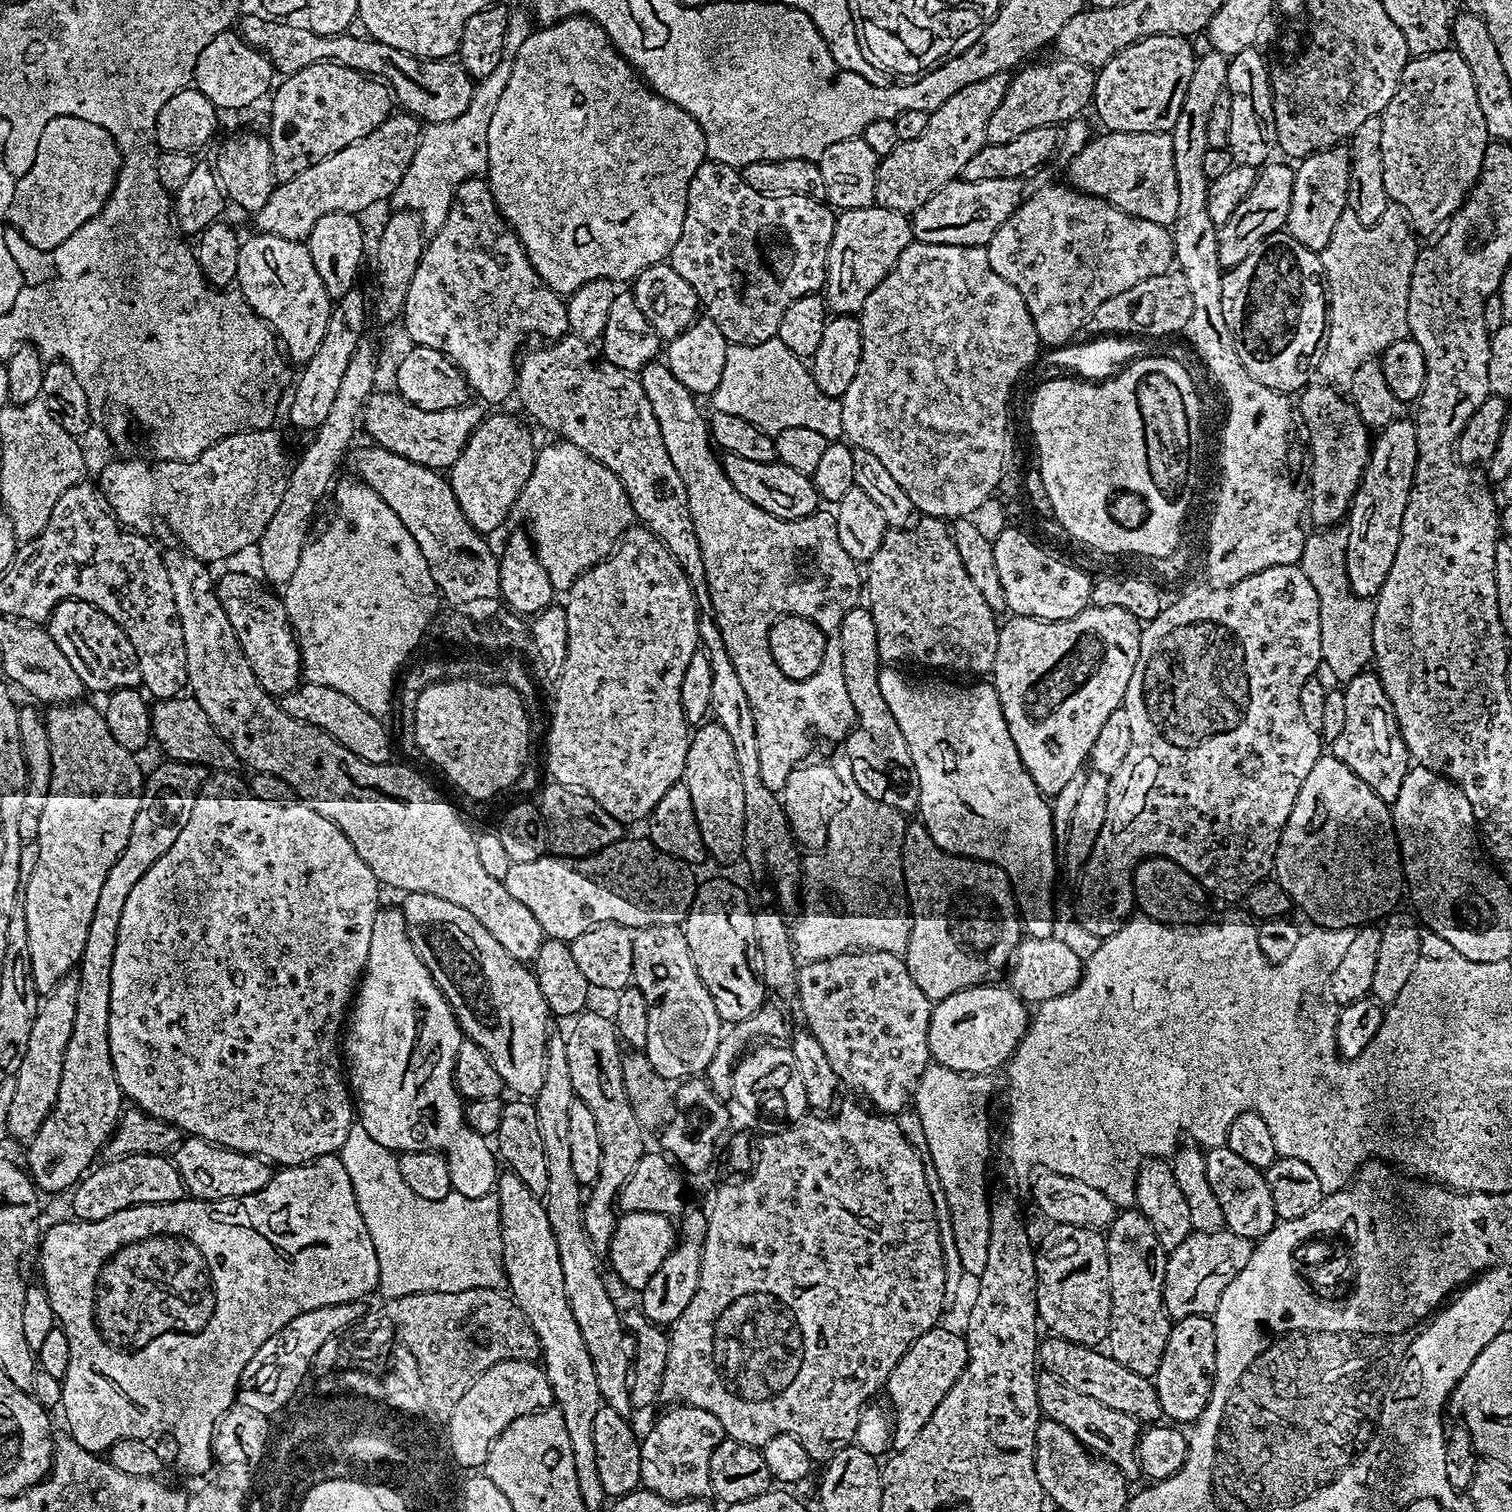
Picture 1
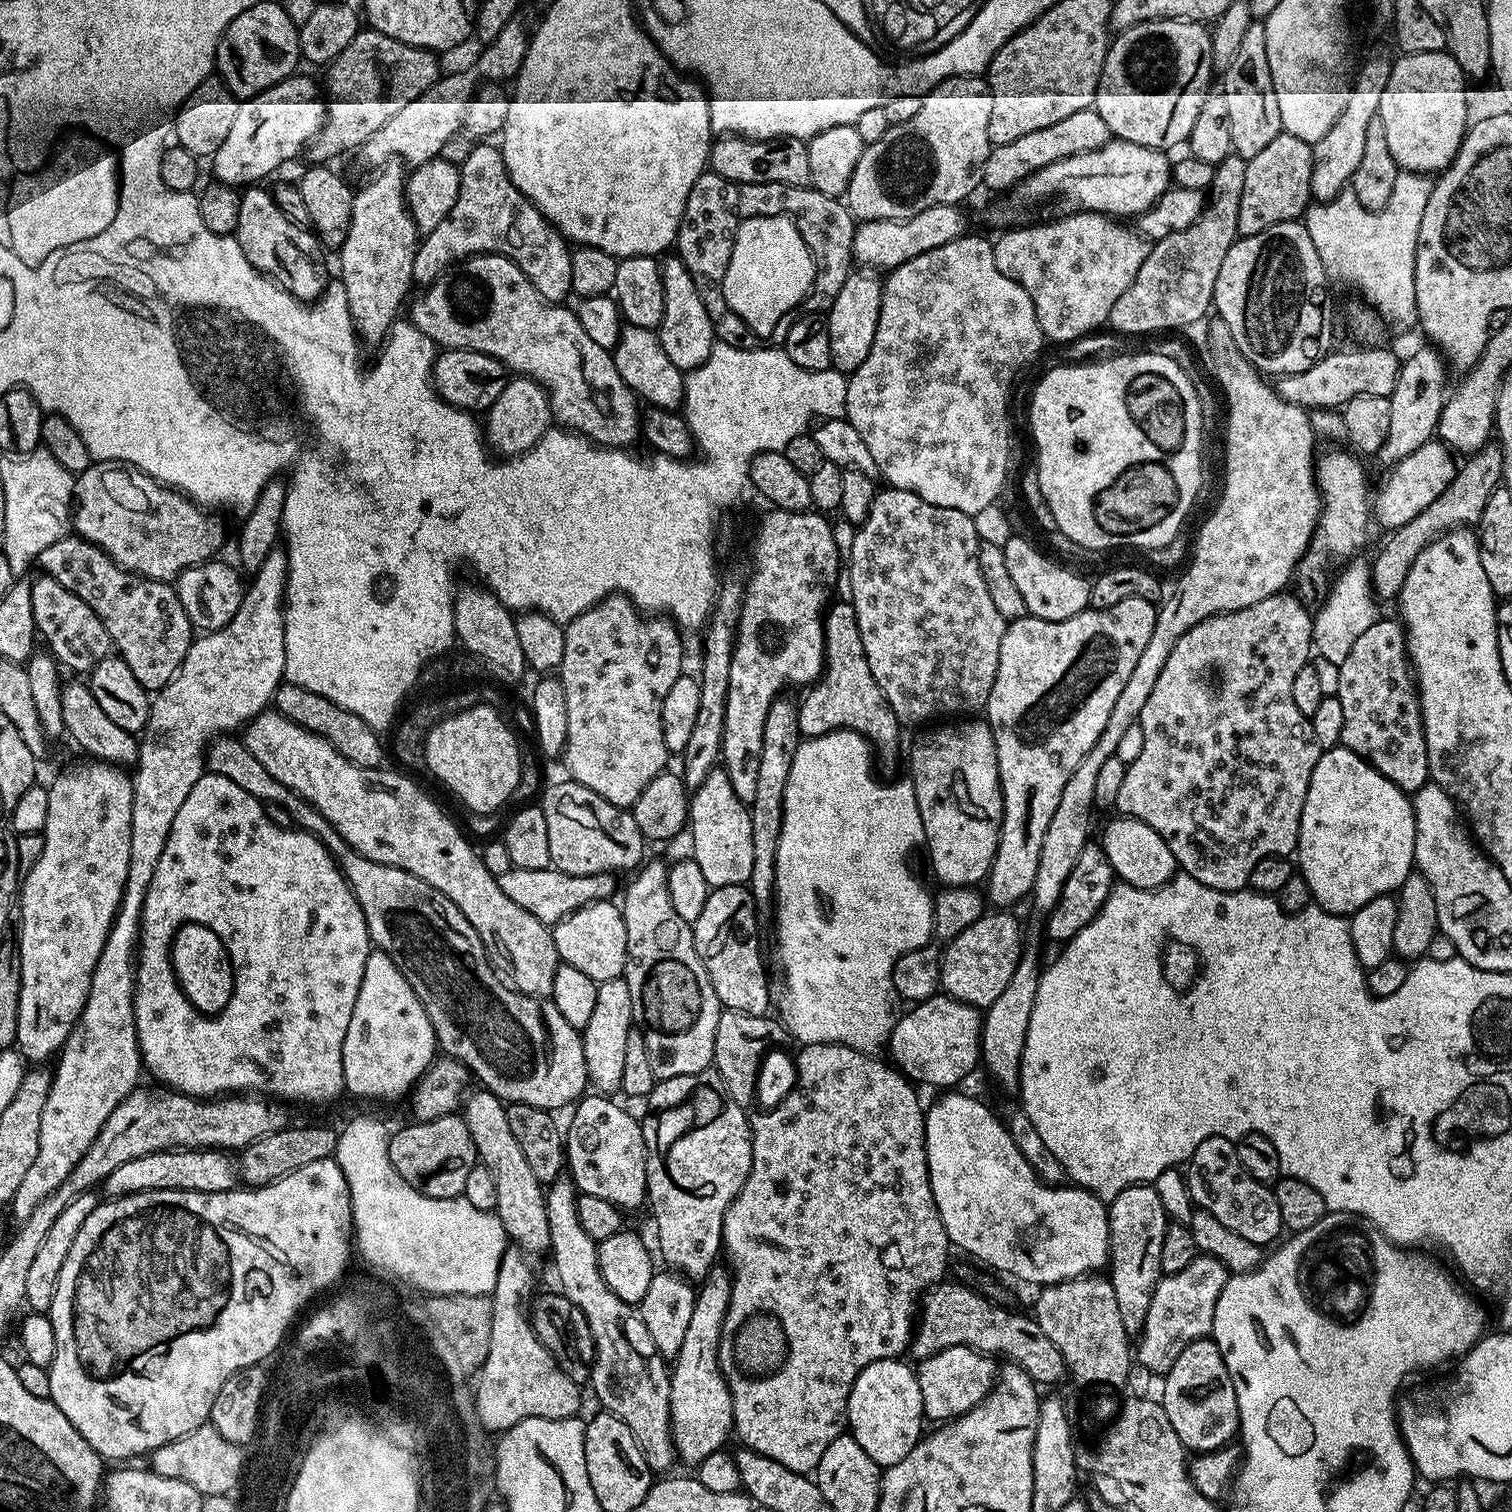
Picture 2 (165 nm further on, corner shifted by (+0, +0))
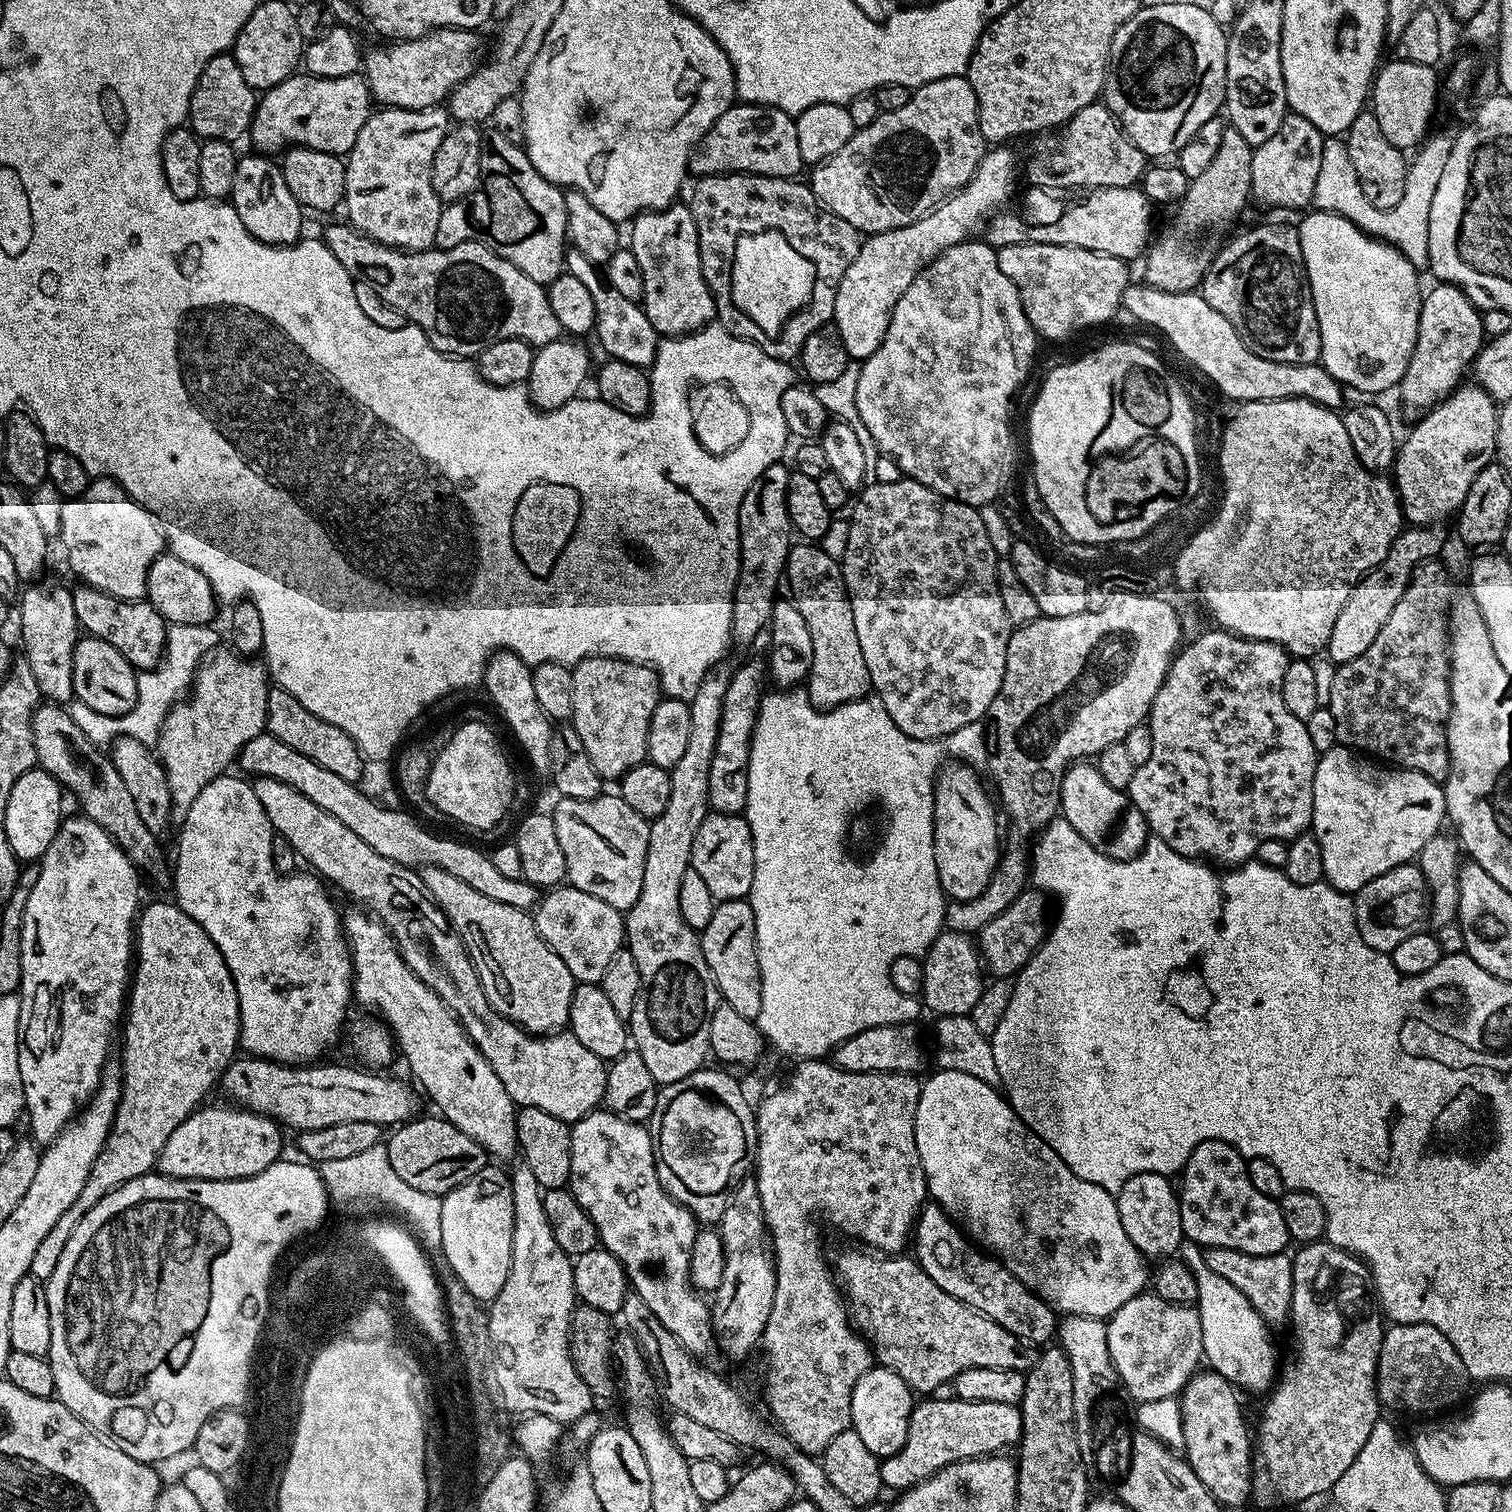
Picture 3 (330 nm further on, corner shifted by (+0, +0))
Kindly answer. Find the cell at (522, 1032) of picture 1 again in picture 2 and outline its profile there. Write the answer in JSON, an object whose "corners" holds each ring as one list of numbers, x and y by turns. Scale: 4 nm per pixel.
{"corners":[[232,734,217,736,206,749,206,768,208,772,230,778,230,782,242,786,246,794,265,805,277,804,284,807,297,829,317,836,328,847,328,852,340,865,340,871,352,888,352,893,358,898,358,906,362,906,368,936,379,951,387,952,406,982,410,982,414,994,422,1002,434,1026,436,1043,443,1055,453,1056,458,1062,465,1064,469,1073,484,1083,481,1085,487,1091,508,1104,557,1110,556,1108,566,1107,568,1103,571,1105,579,1101,585,1095,590,1081,581,1033,570,1026,570,1022,566,1022,562,1014,558,1014,558,1006,554,1006,551,999,527,996,505,983,501,973,492,967,488,951,478,938,478,930,470,926,462,910,458,910,458,906,454,906,454,902,450,902,446,894,436,892,429,884,422,882,422,878,398,866,386,866,358,854,355,848,351,848,340,837,338,830,334,830,334,826,326,822,324,815,313,804,282,786,282,782,278,782,278,778,274,778,274,774,270,774,270,770,266,770,266,766,262,766,262,762,258,762,258,758,250,754,250,750,246,750,243,739]]}

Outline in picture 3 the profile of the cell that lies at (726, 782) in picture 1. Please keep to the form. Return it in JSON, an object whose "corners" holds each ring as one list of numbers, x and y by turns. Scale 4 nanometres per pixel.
{"corners":[[709,811,702,826,698,826,690,866,698,870,717,902,745,899,751,893,754,882,754,842,743,815,731,816]]}

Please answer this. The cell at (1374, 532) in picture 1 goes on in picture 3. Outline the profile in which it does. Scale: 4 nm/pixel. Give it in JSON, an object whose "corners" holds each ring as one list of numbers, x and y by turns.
{"corners":[[1443,282,1423,293,1418,318,1418,338,1414,342,1414,354,1410,354,1410,366,1400,379,1398,393,1406,411,1412,418,1419,418,1432,411,1440,401,1456,391,1465,379,1464,371,1480,354,1486,343,1482,326,1481,309,1475,308,1461,288]]}

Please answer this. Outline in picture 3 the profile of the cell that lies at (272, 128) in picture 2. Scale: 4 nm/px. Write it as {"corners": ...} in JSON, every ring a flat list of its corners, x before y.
{"corners":[[293,74,259,97,250,141,260,154,280,154,295,146,343,157,358,142,358,130,366,126,373,111,372,91,363,75,322,78]]}

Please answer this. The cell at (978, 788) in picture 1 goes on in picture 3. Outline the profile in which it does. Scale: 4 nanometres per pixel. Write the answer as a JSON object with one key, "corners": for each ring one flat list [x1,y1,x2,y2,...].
{"corners":[[964,762,945,763,934,777,934,787,932,790,932,793,934,794,934,810,932,811,932,863,934,865,934,876,938,881,939,887,940,884,944,887,944,892,946,894,945,897,953,900,969,900,970,898,978,898,982,894,982,890,986,890,986,886,990,882,990,878,993,874,995,874,996,866,999,864,1002,855,1002,843,1000,844,999,838,996,837,996,812,998,816,997,805,994,803,990,792,990,797,988,797,988,792,984,789,983,782,976,777,975,770,968,767,972,766,969,766]]}

